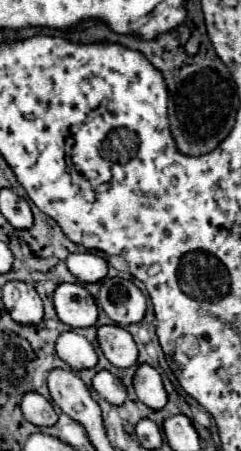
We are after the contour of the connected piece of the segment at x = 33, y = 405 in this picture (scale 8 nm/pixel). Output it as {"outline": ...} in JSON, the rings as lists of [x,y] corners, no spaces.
{"outline":[[[27,392],[21,402],[23,416],[35,426],[53,426],[57,422],[57,412],[51,402],[37,392]]]}

